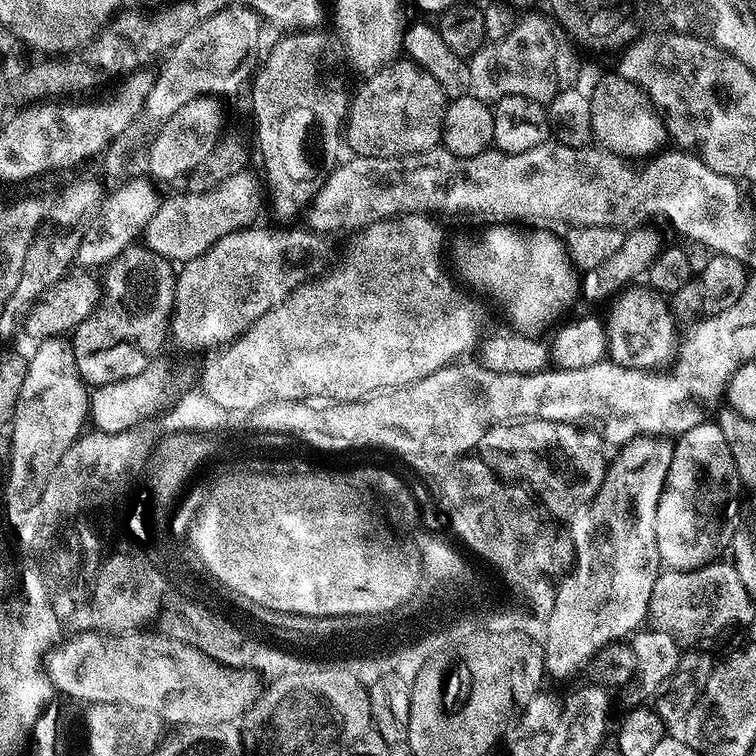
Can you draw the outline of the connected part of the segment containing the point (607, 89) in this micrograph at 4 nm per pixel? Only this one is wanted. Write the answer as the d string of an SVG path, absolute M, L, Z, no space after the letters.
M611 74L602 77L590 88L590 95L592 134L599 147L607 148L615 156L623 158L648 158L665 147L664 139L668 140L670 136L665 128L665 119L652 103L651 97L636 82Z

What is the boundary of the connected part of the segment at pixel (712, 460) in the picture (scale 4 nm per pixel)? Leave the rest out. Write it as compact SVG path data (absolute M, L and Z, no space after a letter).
M705 422L675 437L668 471L668 483L664 485L656 507L656 537L661 565L673 572L689 572L721 559L720 551L726 548L726 532L720 525L720 515L732 500L736 488L741 487L734 458L731 457L726 437L716 422Z

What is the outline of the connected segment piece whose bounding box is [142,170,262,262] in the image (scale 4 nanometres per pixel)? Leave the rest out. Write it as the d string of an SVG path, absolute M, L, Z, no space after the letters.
M245 170L234 174L208 192L185 191L184 196L161 199L154 218L142 233L143 243L168 260L183 262L201 256L218 238L249 227L260 208L260 196L262 200L261 185L256 185L250 173Z

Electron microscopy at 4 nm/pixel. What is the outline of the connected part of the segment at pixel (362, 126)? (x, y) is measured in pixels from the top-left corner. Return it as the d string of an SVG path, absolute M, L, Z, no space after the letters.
M397 58L378 69L373 76L363 81L364 85L351 97L346 117L346 144L357 156L370 158L390 158L409 156L415 152L425 152L441 143L440 135L444 129L444 109L446 97L442 86L430 78L422 66L407 58Z

